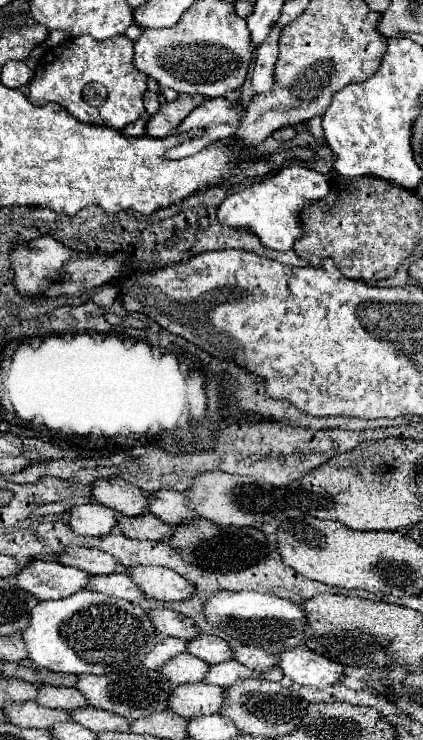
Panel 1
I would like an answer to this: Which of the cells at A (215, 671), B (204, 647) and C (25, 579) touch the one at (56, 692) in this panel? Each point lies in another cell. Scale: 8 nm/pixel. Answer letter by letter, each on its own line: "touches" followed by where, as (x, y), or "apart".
A: apart
B: apart
C: apart

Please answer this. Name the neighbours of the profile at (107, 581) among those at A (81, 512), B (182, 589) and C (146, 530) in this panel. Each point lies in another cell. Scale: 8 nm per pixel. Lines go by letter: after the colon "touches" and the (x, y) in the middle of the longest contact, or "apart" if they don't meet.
A: apart
B: touches (135, 584)
C: apart

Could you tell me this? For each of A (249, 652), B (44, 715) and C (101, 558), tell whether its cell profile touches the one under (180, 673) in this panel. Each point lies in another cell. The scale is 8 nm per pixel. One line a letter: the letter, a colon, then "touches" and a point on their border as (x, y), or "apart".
A: apart
B: apart
C: apart

